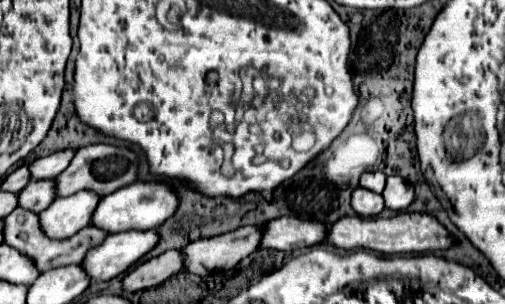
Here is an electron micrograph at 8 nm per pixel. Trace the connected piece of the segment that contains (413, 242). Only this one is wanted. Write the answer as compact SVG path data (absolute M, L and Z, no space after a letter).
M400 214L394 218L340 218L336 220L324 238L326 244L332 244L340 250L374 250L380 254L414 254L414 252L434 252L434 250L446 250L452 244L450 234L446 228L430 214Z

